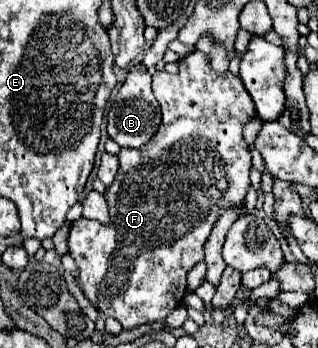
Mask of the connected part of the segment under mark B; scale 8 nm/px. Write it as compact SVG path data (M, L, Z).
M134 65L124 81L124 85L118 89L114 97L114 109L108 109L108 135L120 145L120 147L134 147L140 149L146 145L160 125L160 105L156 97L152 95L150 87L150 73L142 65Z

